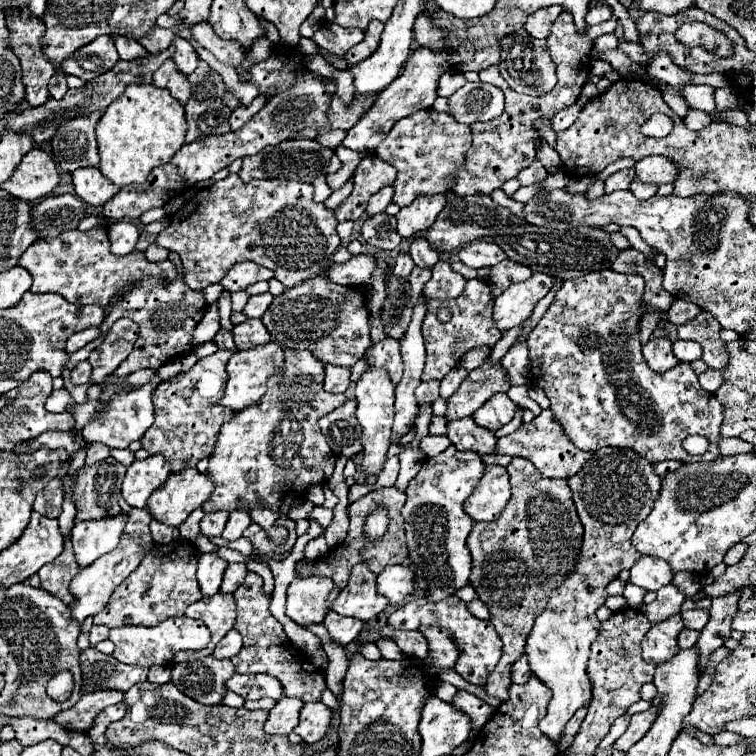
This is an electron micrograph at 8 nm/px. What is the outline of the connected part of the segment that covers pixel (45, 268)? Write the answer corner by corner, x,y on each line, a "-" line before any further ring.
97,227
87,233
83,231
67,231
55,239
35,241
19,259
19,265
25,267
31,277
33,293
59,293
69,303
75,305
99,305
109,309
113,297
117,297
123,289
137,283
143,277
159,277
165,283
175,281
177,269
171,261
151,263
141,251
131,251
127,255
113,255
107,227

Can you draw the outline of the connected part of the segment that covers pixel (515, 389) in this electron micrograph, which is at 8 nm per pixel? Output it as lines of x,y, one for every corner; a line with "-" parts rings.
527,385
511,386
507,395
517,405
523,408
529,409
532,413
537,416
541,413
542,409
539,405
529,398

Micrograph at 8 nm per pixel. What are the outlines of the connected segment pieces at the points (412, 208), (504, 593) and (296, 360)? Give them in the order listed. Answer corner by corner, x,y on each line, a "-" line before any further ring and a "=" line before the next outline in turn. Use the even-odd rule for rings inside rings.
421,195
417,197
409,207
403,207
397,213
397,231
401,237
413,237
421,229
429,229
433,225
433,219
441,213
445,207
445,195
=
513,457
507,465
507,471
511,475
511,503
507,505
507,511
497,521
491,523
475,523
473,531
467,537
467,547
473,555
473,571
471,571
471,585
479,593
479,599
489,607
491,611
491,623
495,625
501,641
503,641
503,655
489,675
485,683
487,695
505,701
507,687
511,685
511,663
523,655
525,641
529,637
529,631
533,629
533,623
537,615
545,609
547,597
553,595
553,591
571,575
575,569
577,557
581,553
583,543
583,525
579,521
577,509
571,499
571,489
567,481
563,479
543,479
537,471
537,467
523,457
=
285,349
285,359
281,367
281,375
275,373
267,381
267,393
251,407
237,411
231,421
221,425
215,451
209,457
209,475
215,481
215,491
203,503
205,511
235,511
245,509
249,511
251,519
259,523
263,529
271,527
279,517
287,517
291,507
305,501
307,489
311,485
327,483
333,475
335,455
327,447
319,431
319,417
337,409
347,399
339,393
327,393
323,389
325,379
325,365
311,351
299,349

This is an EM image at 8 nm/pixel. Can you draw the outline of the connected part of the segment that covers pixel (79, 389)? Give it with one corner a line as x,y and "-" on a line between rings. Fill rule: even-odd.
69,371
63,373
63,379
65,379
65,389
71,393
71,397
75,399
75,403
85,403
87,401
87,389
89,389
89,385
71,385

